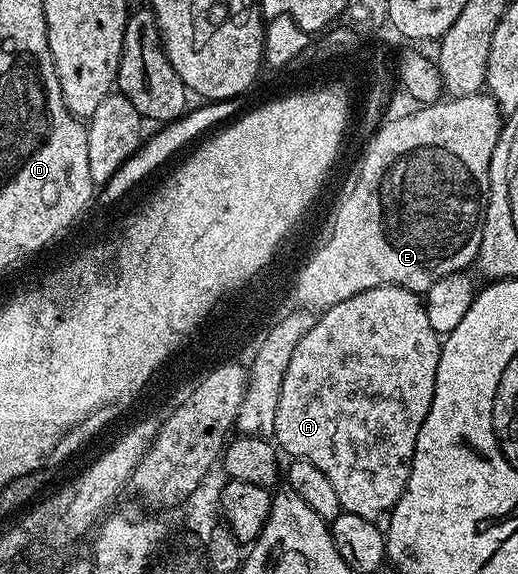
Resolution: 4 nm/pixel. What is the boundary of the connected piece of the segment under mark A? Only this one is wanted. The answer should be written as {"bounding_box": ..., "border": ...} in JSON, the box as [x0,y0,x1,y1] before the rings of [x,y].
{"bounding_box":[274,286,442,519],"border":[[[380,286],[358,292],[350,296],[350,300],[342,300],[323,311],[317,317],[314,328],[310,328],[310,332],[306,332],[306,336],[298,340],[294,356],[290,356],[290,368],[286,368],[286,380],[282,380],[282,396],[278,396],[278,416],[274,419],[275,445],[283,453],[285,450],[288,456],[310,460],[310,464],[315,464],[320,471],[326,472],[326,477],[330,479],[330,485],[340,501],[341,511],[345,514],[378,519],[383,513],[391,511],[406,488],[414,448],[418,444],[418,432],[422,432],[422,420],[426,420],[426,412],[430,412],[434,400],[442,345],[441,335],[436,334],[434,328],[430,328],[430,316],[426,316],[424,304],[425,299],[419,293],[400,286]]]}

